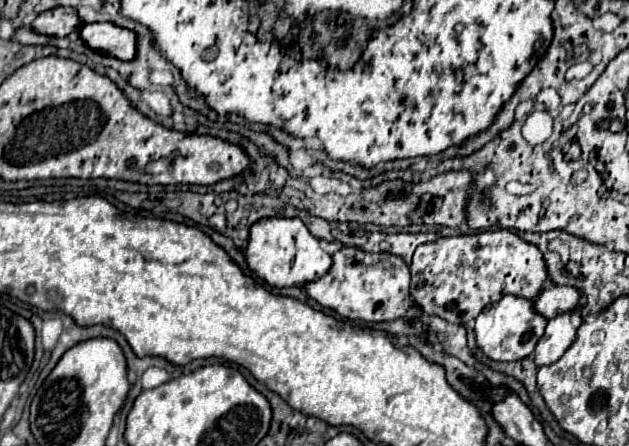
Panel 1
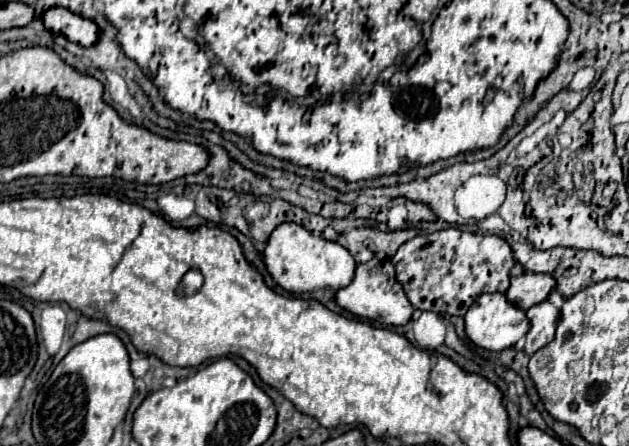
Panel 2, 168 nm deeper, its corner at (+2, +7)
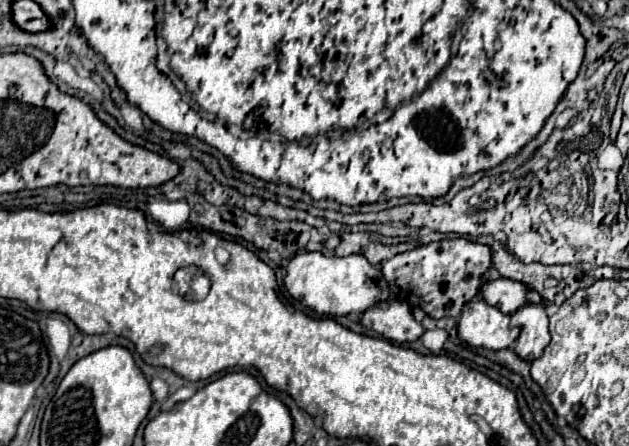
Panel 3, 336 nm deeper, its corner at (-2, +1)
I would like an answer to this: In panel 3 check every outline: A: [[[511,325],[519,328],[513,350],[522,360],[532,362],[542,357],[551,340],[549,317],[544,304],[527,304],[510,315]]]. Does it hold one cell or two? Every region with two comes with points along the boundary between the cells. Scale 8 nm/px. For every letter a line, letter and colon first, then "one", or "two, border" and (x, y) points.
A: one

